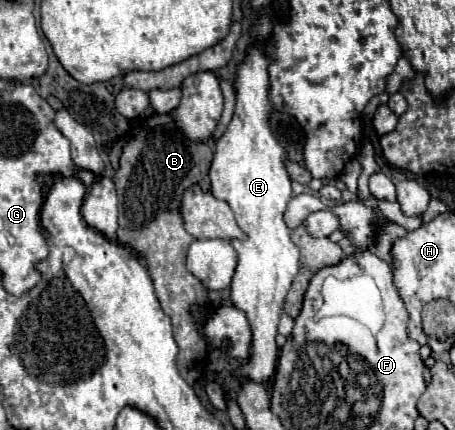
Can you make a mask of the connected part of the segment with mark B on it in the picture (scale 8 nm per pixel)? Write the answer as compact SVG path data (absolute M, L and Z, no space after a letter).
M149 112L139 132L123 146L121 168L113 178L121 200L117 240L147 260L155 294L163 312L173 324L173 336L179 346L177 368L189 384L193 384L201 374L207 352L205 338L197 330L195 318L191 316L191 306L205 304L209 298L207 288L185 266L187 248L195 238L183 226L181 196L195 184L201 186L201 190L209 190L207 172L211 166L211 156L213 150L203 142L189 140L181 128L177 128L171 114Z

